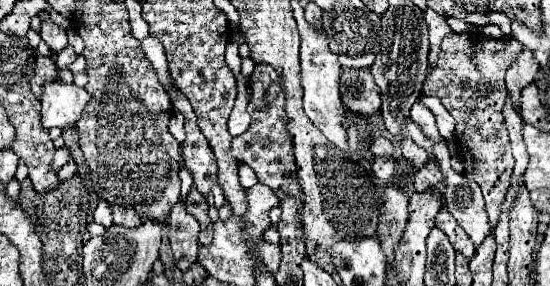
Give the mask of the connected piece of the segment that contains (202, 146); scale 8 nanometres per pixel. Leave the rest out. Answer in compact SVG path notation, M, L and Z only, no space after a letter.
M170 88L168 96L174 104L174 110L180 112L186 120L186 140L184 140L184 148L182 148L182 154L186 158L186 168L192 172L194 186L198 188L198 192L208 196L216 182L214 154L208 148L210 144L204 140L204 134L200 132L200 128L196 124L196 114L194 114L188 98L178 88Z

